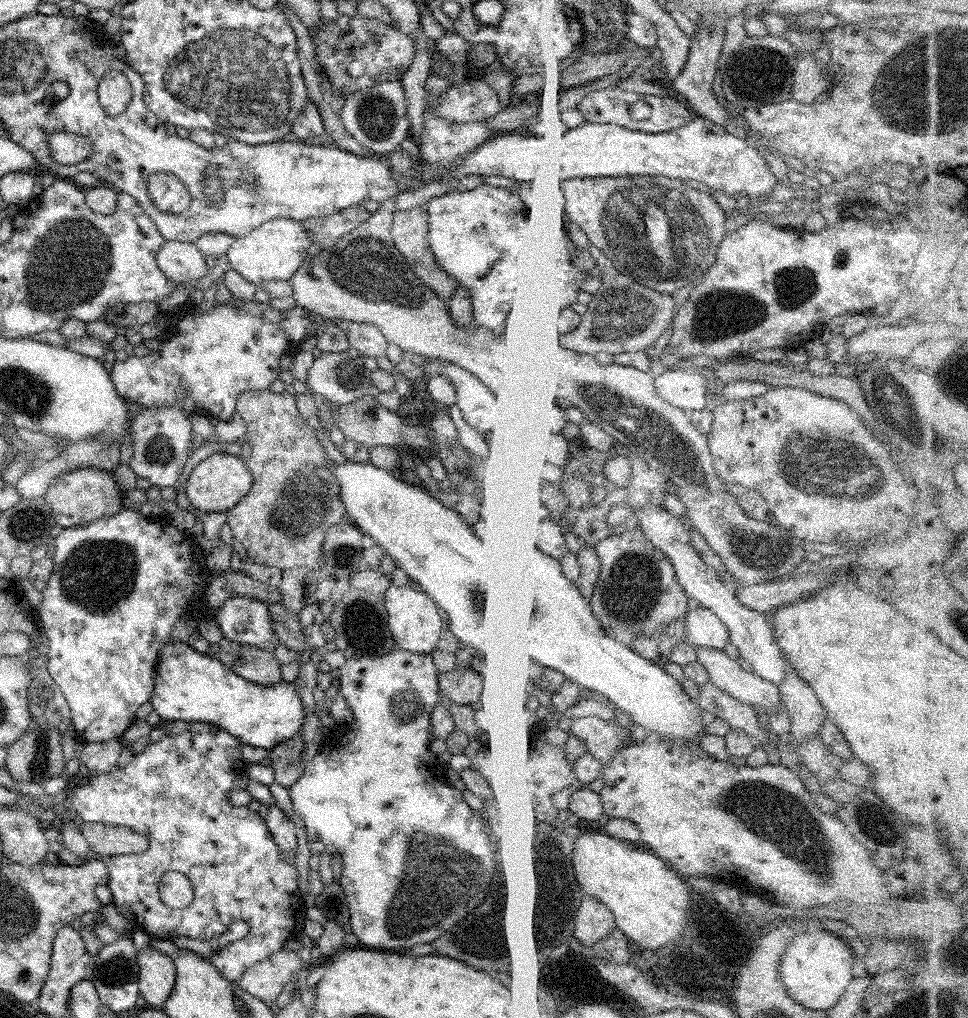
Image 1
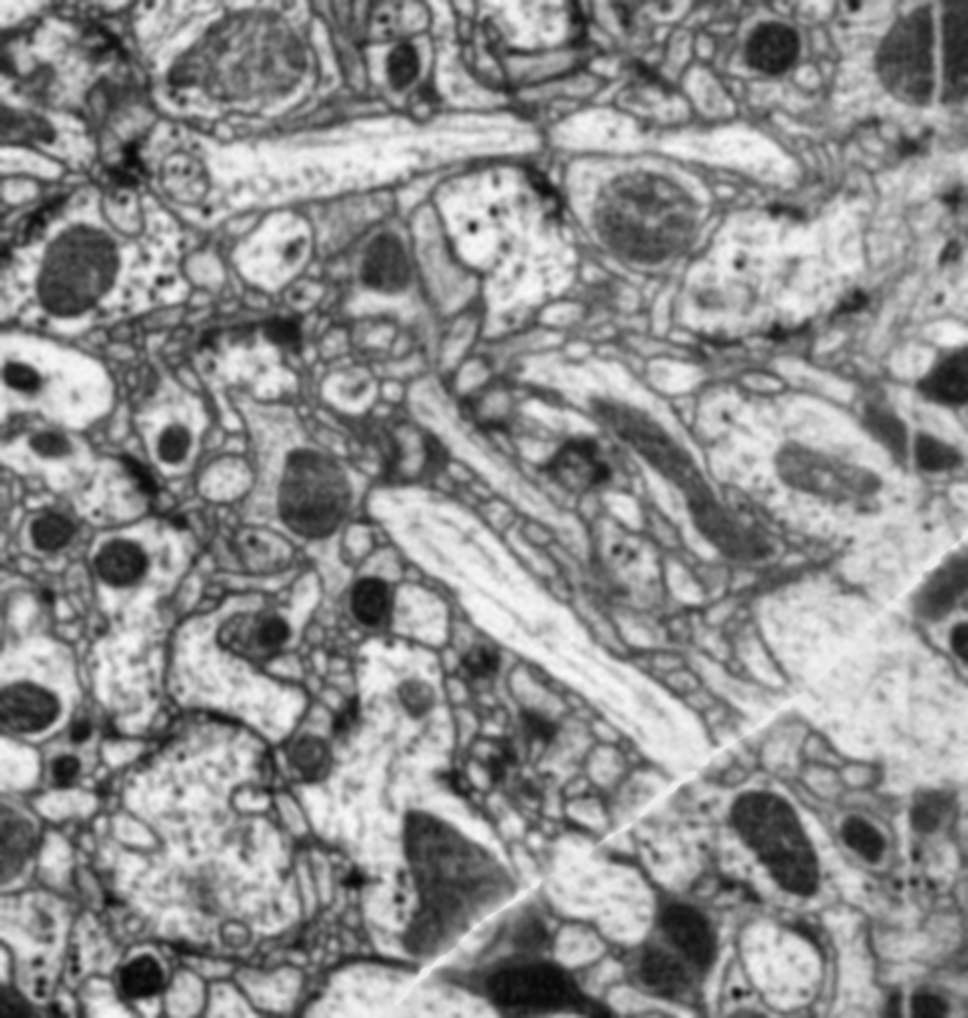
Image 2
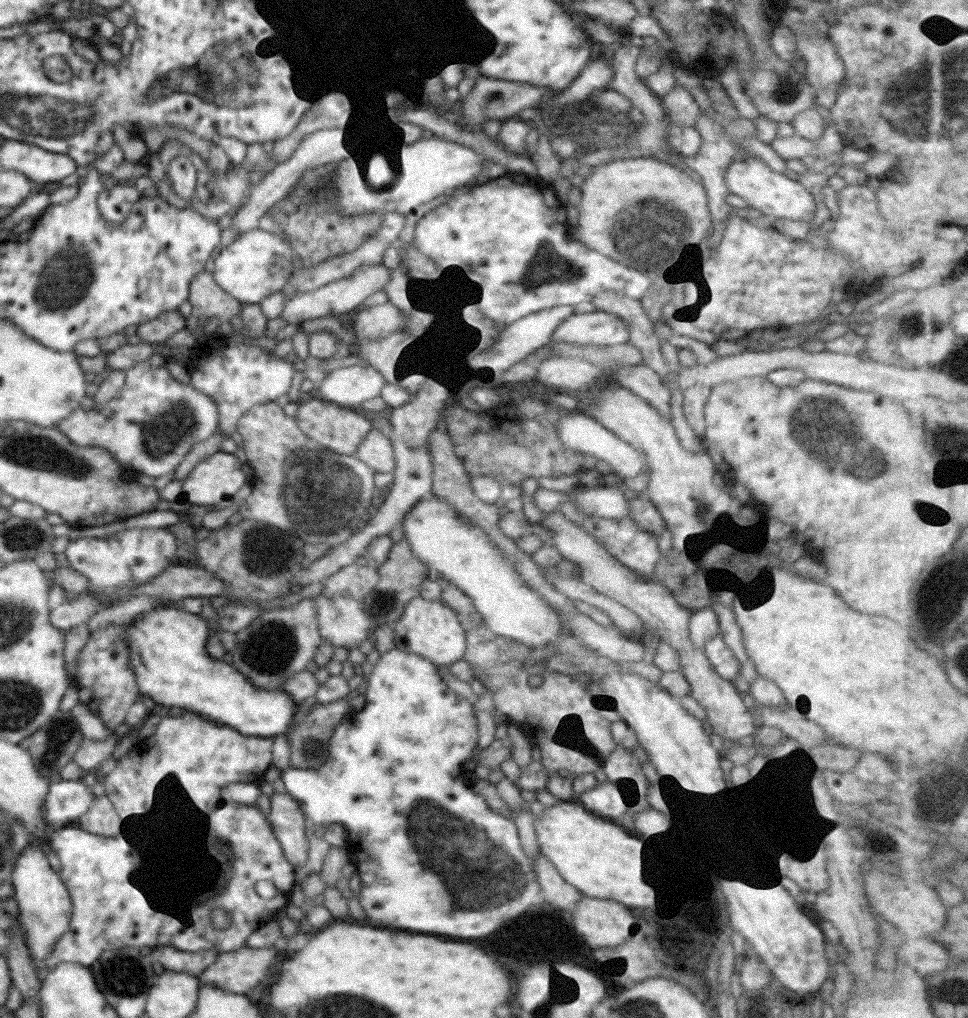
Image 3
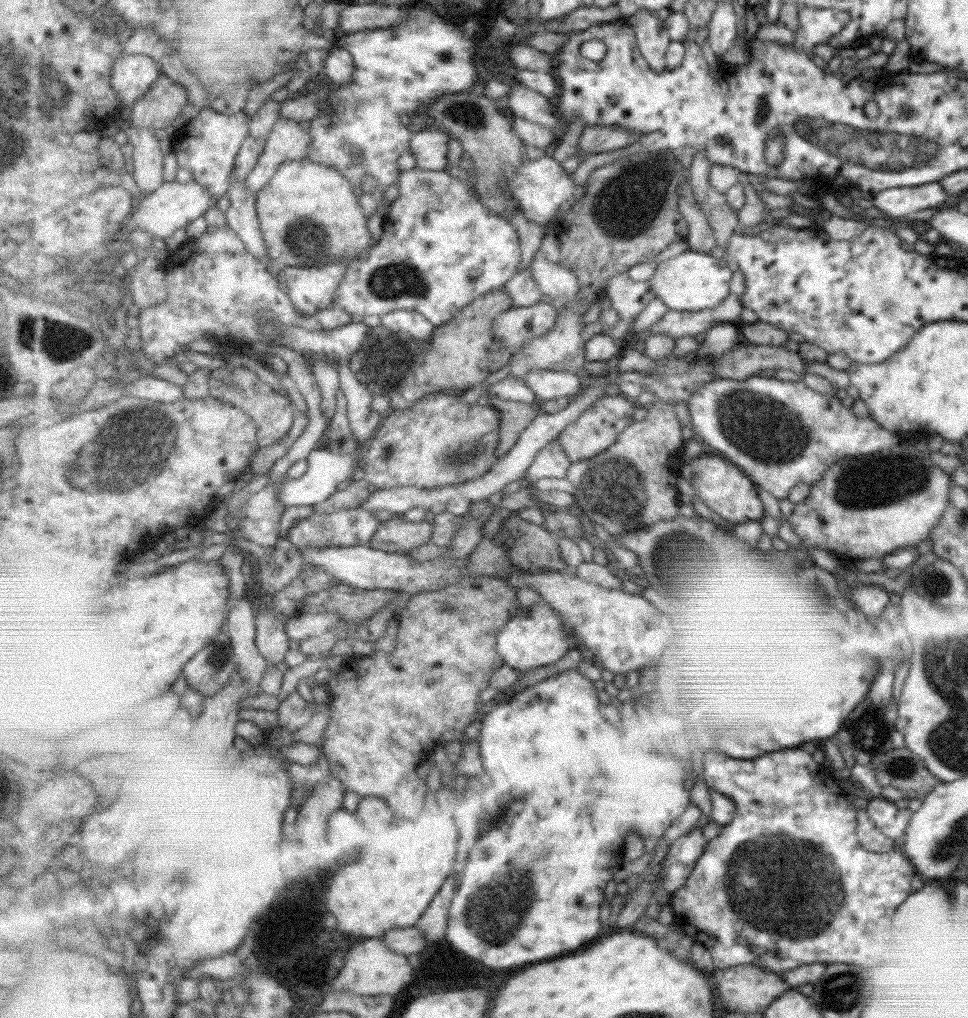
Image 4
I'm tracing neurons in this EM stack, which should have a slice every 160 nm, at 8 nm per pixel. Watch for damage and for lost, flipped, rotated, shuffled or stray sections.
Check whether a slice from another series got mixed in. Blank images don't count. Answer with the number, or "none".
none

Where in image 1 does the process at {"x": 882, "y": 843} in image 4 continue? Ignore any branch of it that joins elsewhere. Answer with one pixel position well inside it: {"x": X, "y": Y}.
{"x": 107, "y": 841}

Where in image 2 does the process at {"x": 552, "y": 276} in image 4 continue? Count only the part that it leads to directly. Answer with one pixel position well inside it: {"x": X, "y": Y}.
{"x": 304, "y": 295}

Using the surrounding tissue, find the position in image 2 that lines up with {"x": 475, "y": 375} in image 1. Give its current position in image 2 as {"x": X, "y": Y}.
{"x": 497, "y": 370}

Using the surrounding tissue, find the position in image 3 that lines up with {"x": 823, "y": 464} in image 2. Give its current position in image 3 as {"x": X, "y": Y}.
{"x": 827, "y": 450}

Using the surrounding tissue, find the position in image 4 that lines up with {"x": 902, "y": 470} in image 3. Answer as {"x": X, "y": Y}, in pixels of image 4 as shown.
{"x": 50, "y": 482}

